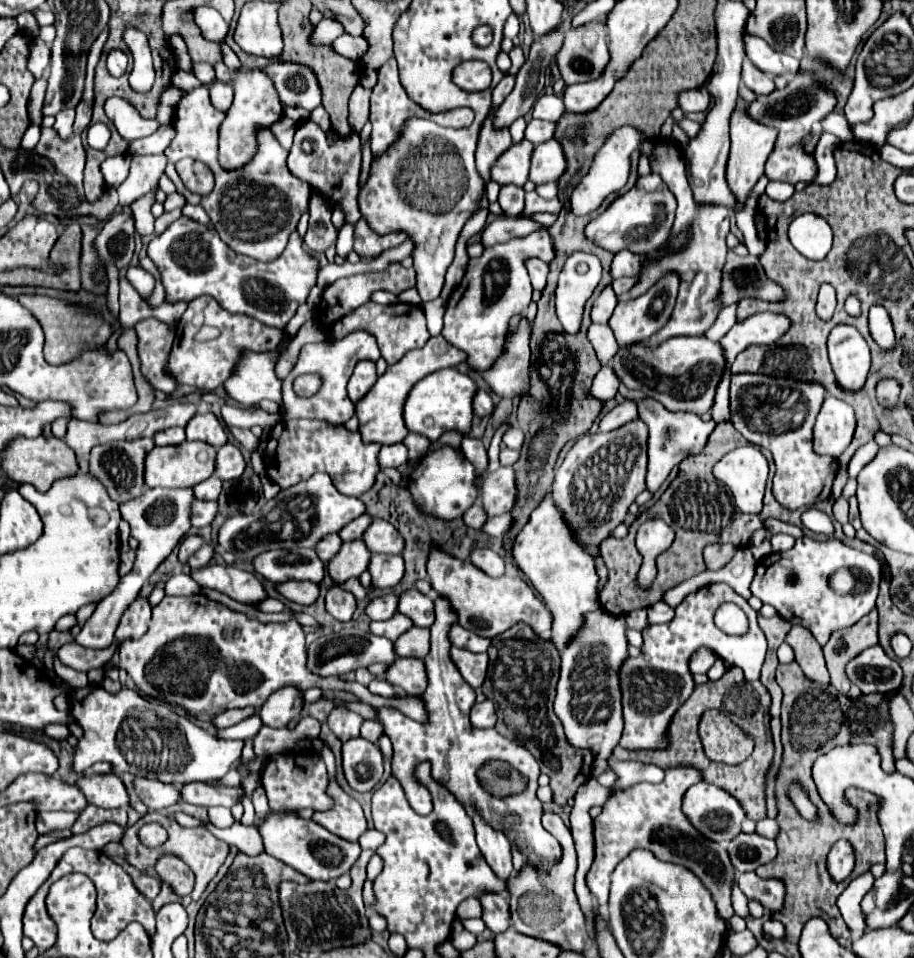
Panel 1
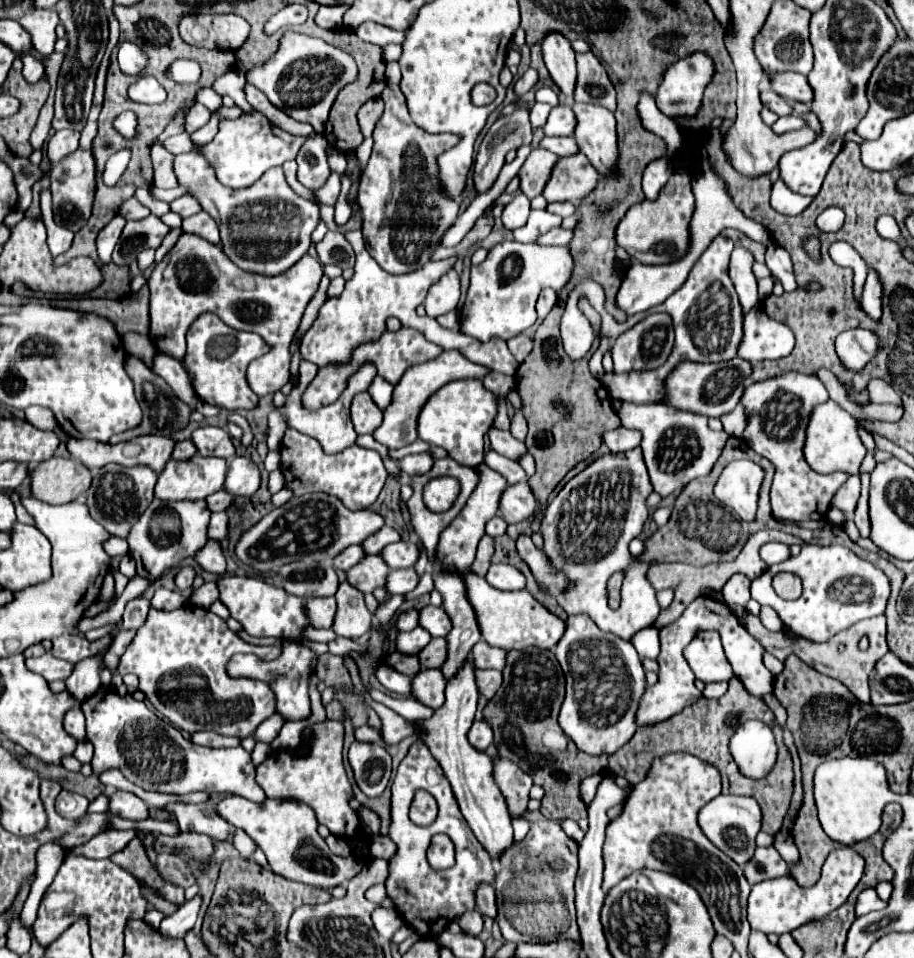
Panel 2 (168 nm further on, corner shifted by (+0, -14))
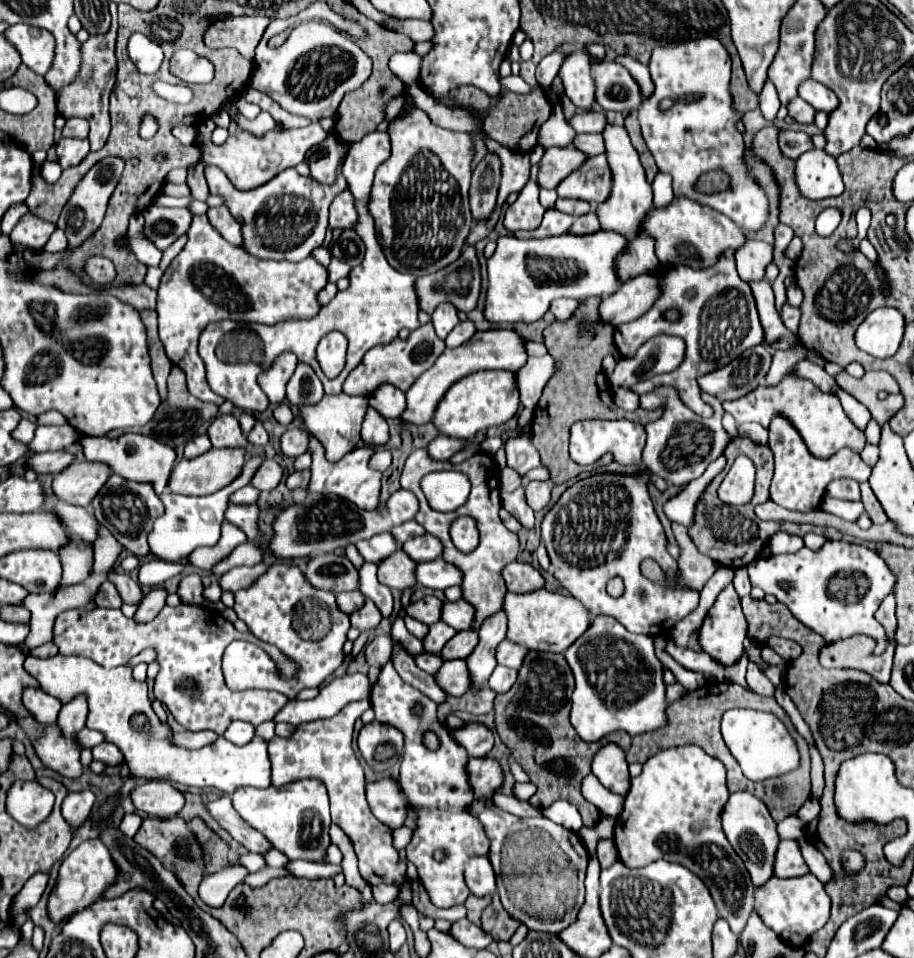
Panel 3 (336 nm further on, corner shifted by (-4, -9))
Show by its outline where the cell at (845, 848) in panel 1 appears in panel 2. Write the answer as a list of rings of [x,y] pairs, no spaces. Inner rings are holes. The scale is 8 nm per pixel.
[[[838,847],[834,849],[824,867],[822,867],[822,877],[814,887],[800,887],[792,877],[782,877],[782,879],[768,879],[762,883],[756,883],[750,891],[748,897],[748,921],[752,929],[758,929],[762,933],[790,933],[796,927],[820,919],[822,915],[828,915],[830,911],[838,909],[852,889],[858,885],[860,877],[864,871],[864,859],[860,853],[856,853],[852,847]]]

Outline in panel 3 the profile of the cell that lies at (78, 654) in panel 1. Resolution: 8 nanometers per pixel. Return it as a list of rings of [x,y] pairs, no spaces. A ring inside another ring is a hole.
[[[156,588],[156,590],[150,590],[144,598],[142,598],[142,604],[134,616],[136,622],[150,622],[160,610],[162,606],[166,604],[166,596],[168,592],[164,588]]]

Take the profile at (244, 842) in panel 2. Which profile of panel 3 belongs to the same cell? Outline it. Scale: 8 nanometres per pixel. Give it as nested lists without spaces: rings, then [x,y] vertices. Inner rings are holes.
[[[270,850],[270,852],[266,852],[266,862],[270,864],[270,866],[274,866],[274,868],[286,868],[288,864],[290,864],[290,860],[282,854],[282,852],[278,852],[278,850]]]

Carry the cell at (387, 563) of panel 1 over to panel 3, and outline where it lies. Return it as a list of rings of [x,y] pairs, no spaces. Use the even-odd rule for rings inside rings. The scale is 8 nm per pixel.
[[[438,558],[432,562],[422,562],[416,568],[418,584],[428,586],[432,590],[446,590],[450,586],[462,584],[462,570],[458,566],[450,566],[446,560]]]

